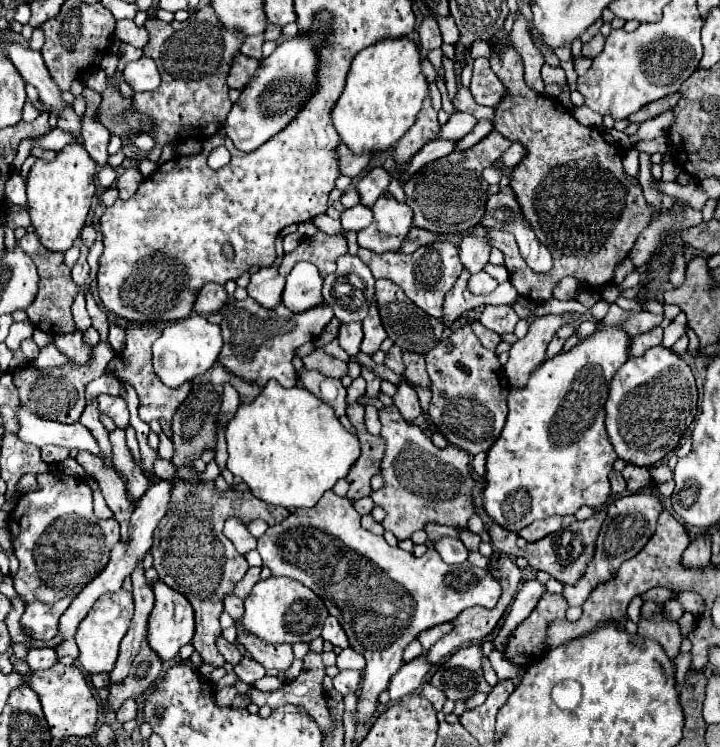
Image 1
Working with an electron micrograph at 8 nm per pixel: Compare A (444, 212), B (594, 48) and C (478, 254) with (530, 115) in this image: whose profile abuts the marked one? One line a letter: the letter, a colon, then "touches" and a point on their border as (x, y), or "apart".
A: touches (502, 134)
B: apart
C: touches (489, 238)

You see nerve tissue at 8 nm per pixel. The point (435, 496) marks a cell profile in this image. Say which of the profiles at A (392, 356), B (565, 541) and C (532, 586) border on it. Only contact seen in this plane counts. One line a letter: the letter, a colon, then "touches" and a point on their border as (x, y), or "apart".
A: apart
B: apart
C: apart

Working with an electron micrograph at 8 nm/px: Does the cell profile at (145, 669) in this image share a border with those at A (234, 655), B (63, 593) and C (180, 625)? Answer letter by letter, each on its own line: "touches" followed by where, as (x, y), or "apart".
A: apart
B: apart
C: touches (155, 652)

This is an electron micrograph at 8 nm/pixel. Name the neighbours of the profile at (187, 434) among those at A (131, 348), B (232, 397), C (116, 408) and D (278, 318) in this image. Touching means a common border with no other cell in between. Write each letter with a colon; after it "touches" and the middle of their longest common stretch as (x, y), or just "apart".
A: touches (182, 402)
B: touches (221, 396)
C: apart
D: touches (237, 375)

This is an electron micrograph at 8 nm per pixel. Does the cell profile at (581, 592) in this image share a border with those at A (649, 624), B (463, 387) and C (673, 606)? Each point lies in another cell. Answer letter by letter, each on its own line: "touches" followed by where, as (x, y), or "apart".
A: apart
B: apart
C: apart

